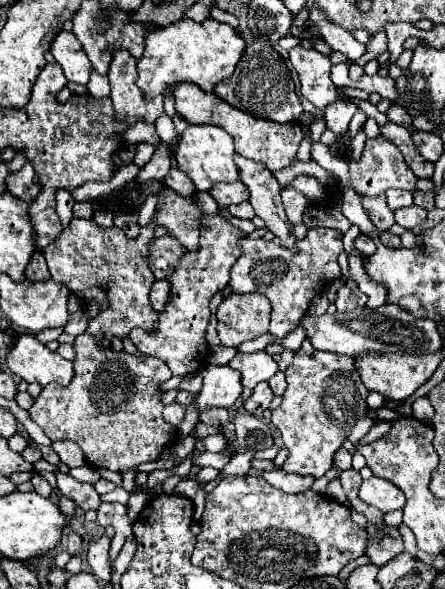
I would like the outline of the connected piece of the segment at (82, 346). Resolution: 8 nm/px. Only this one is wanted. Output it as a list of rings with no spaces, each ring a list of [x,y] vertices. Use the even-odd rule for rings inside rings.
[[[83,333],[75,337],[73,349],[75,349],[75,375],[69,385],[49,383],[43,387],[41,395],[35,399],[33,407],[29,409],[31,419],[45,431],[45,435],[51,441],[59,439],[71,439],[75,441],[91,467],[95,469],[109,469],[109,471],[127,471],[147,461],[157,461],[163,447],[171,447],[179,441],[177,427],[167,423],[161,415],[163,403],[161,403],[161,383],[171,379],[171,369],[163,365],[157,357],[141,357],[131,355],[125,349],[115,351],[113,347],[99,347],[99,333]]]

